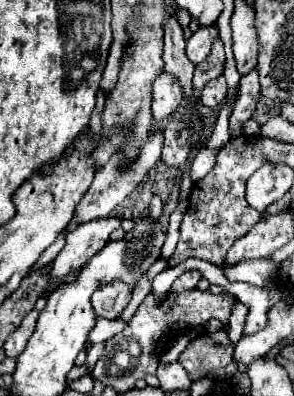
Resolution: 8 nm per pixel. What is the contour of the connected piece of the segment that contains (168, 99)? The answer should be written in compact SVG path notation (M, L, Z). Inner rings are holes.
M163 71L153 83L153 103L151 103L153 119L161 121L173 115L175 109L181 105L183 97L185 95L183 95L183 87L179 85L179 81L171 73Z

